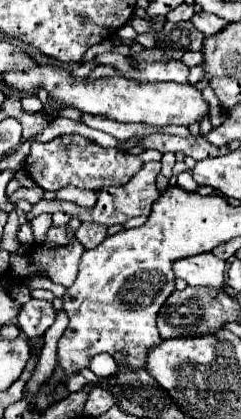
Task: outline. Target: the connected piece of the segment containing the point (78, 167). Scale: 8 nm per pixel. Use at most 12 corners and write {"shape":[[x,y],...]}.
{"shape":[[81,135],[32,142],[42,190],[124,186],[158,150],[132,156]]}

